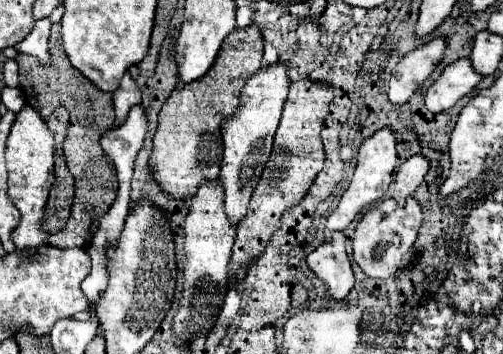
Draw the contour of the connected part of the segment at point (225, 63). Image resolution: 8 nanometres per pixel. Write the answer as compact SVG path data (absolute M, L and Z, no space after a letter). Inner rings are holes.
M255 24L233 30L205 76L199 80L173 90L159 114L159 128L153 138L153 152L149 158L149 168L153 172L159 188L175 198L187 200L197 194L197 188L205 180L219 176L219 164L223 154L219 124L223 118L231 116L239 106L239 92L243 84L261 68L263 38Z

